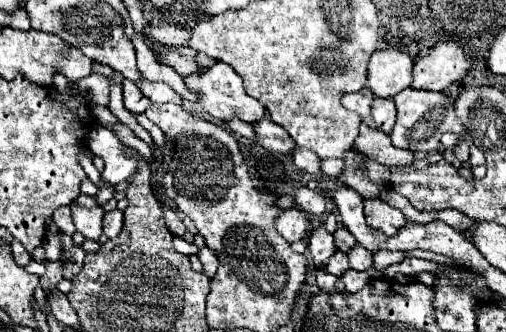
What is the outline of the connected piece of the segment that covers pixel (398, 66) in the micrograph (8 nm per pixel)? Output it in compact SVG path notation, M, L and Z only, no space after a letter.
M396 48L376 50L368 64L368 88L378 98L392 98L412 84L414 60Z

